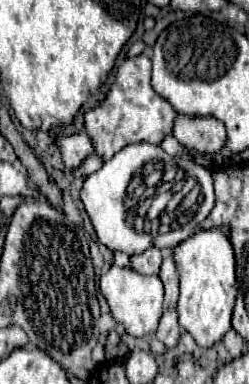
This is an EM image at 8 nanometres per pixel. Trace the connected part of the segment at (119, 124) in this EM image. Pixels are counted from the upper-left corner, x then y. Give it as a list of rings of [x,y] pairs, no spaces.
[[[137,55],[133,59],[127,59],[115,75],[115,81],[111,83],[107,97],[99,107],[87,109],[83,115],[85,131],[93,141],[95,155],[99,155],[103,161],[111,159],[117,151],[131,143],[147,141],[159,145],[167,135],[173,131],[173,121],[179,113],[163,99],[159,97],[151,87],[151,59],[147,55]]]

